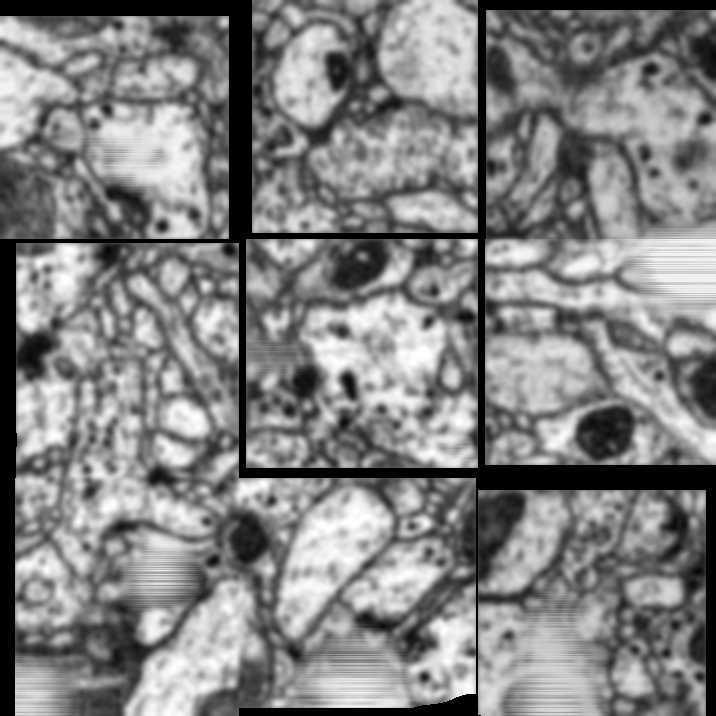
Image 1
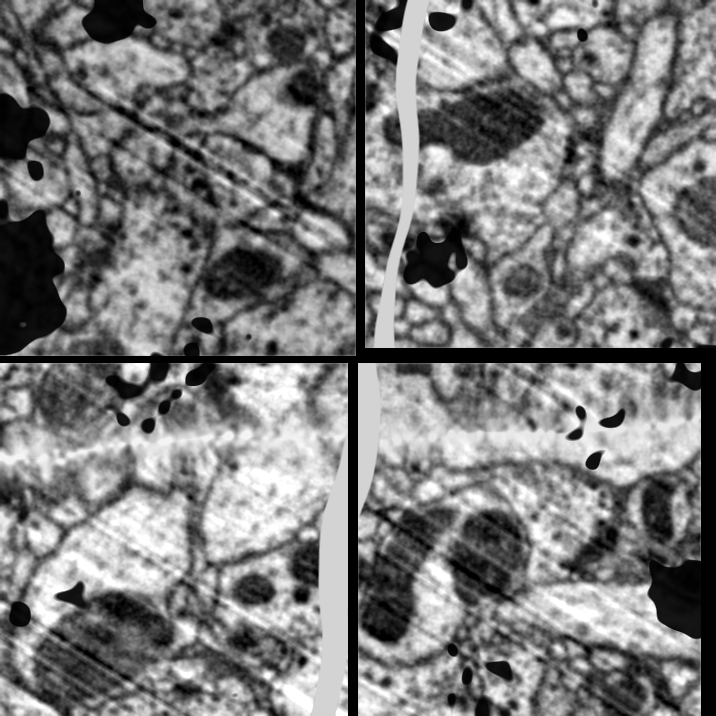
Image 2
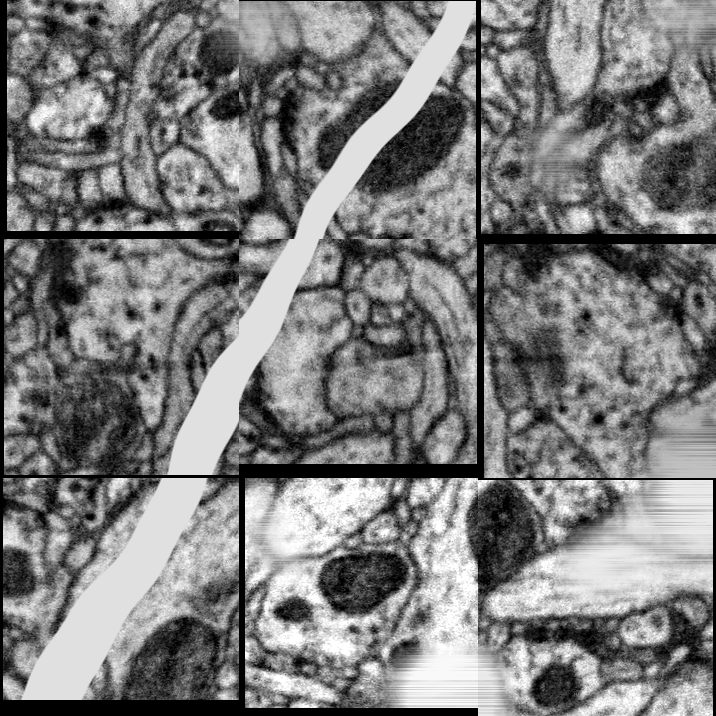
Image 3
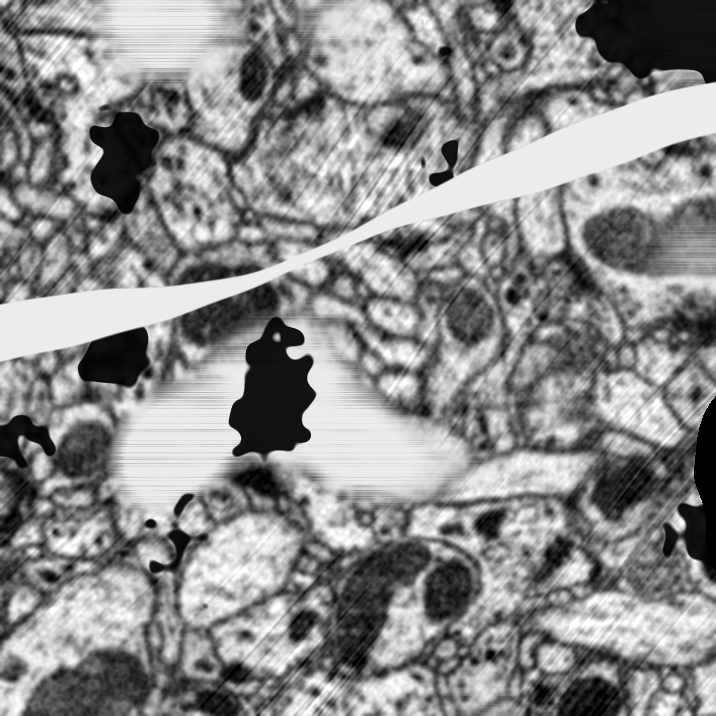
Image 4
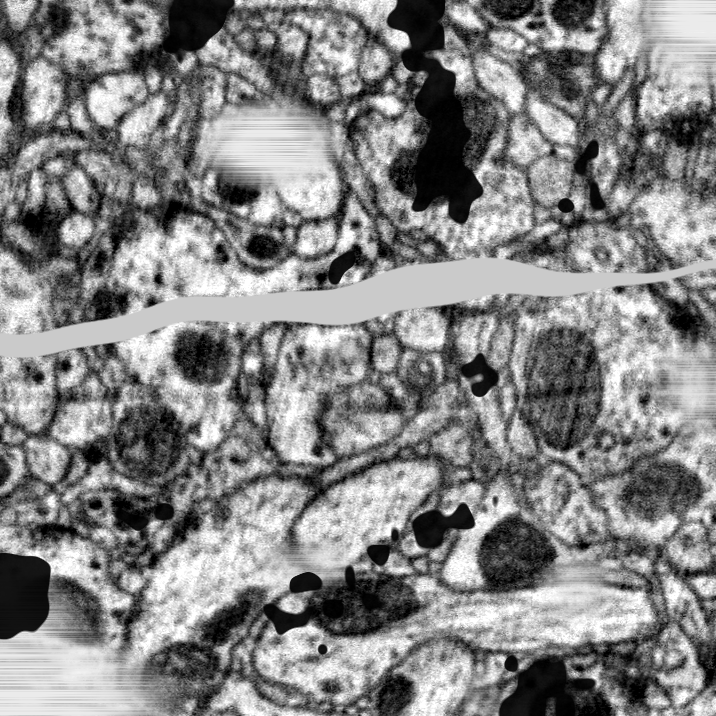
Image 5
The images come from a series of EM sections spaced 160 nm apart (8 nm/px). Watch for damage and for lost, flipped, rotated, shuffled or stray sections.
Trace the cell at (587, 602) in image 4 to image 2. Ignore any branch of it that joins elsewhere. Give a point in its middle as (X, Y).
(646, 619)

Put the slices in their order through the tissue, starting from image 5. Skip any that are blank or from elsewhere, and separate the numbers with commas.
5, 3, 2, 4, 1

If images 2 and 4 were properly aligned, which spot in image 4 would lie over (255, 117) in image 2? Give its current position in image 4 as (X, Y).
(205, 123)

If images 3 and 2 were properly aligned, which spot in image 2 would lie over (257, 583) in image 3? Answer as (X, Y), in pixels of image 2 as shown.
(208, 560)

